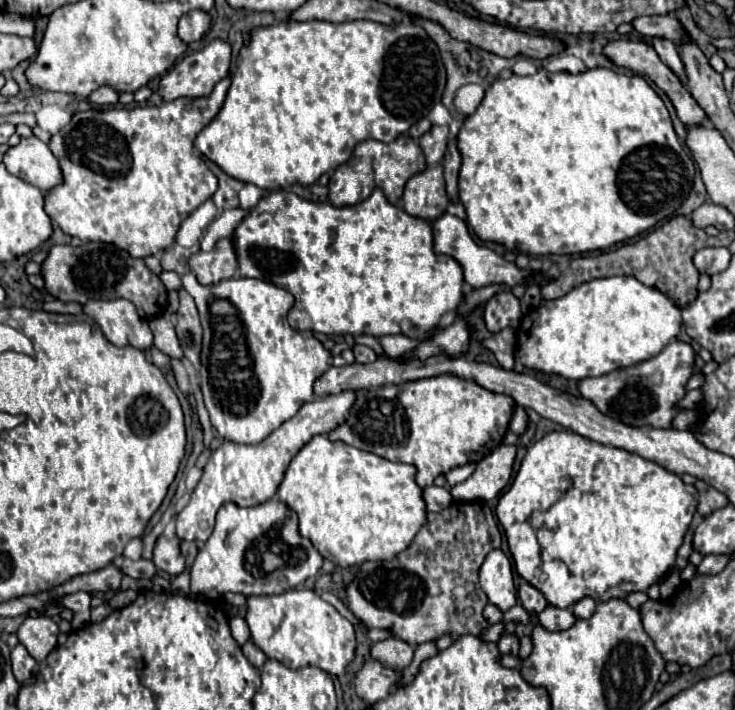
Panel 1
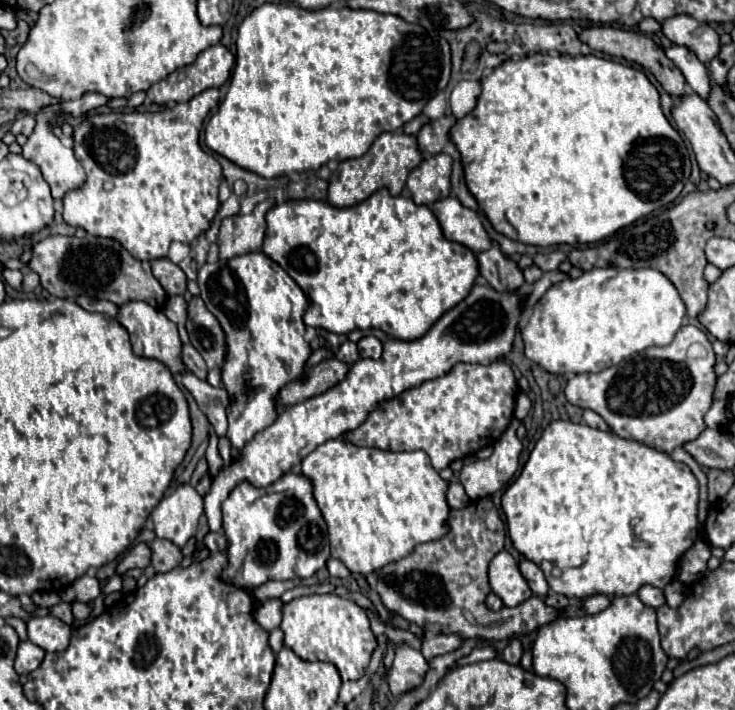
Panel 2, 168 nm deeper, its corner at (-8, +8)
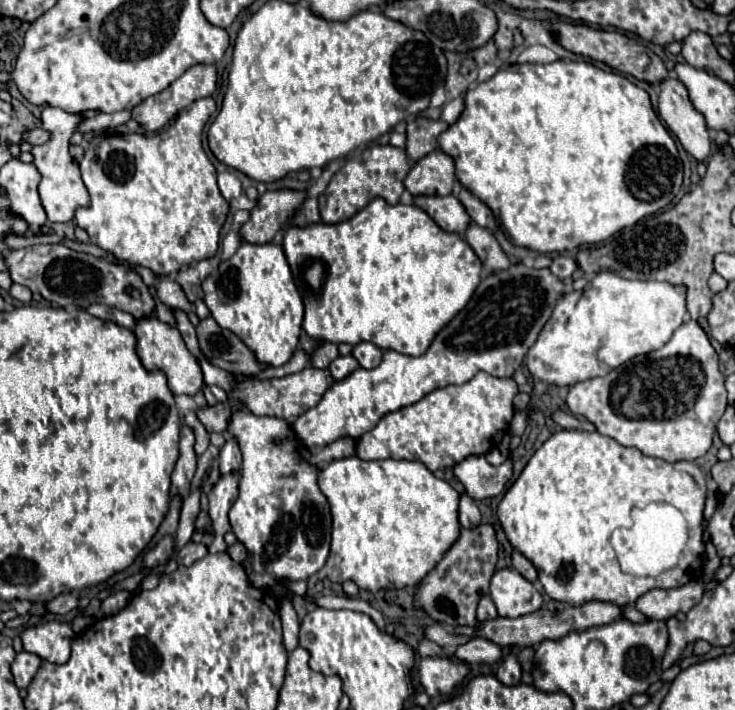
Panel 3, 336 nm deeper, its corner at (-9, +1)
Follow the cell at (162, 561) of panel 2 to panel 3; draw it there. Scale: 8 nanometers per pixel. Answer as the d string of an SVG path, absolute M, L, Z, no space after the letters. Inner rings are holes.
M186 543L180 551L178 551L178 565L192 565L196 559L204 557L208 553L208 549L204 545L198 543Z

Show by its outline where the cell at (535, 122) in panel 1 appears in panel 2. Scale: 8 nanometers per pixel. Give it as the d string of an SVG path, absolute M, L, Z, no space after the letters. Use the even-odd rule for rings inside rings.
M533 54L519 60L507 60L499 64L487 78L481 78L481 96L471 114L455 122L449 132L449 138L461 154L461 164L465 172L465 182L471 194L479 200L479 206L487 214L493 228L505 234L511 240L533 244L533 246L555 246L555 244L589 244L599 242L623 226L633 224L637 218L647 216L655 208L667 206L683 190L691 174L689 152L679 136L679 132L667 122L661 112L659 92L647 80L641 70L623 66L619 62L603 60L597 56L551 56L551 54Z

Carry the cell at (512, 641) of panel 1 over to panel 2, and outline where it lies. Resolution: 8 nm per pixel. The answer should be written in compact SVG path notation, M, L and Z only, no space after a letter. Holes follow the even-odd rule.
M513 638L513 640L509 640L507 648L503 650L503 660L505 660L507 664L519 664L521 654L523 654L521 642L519 642L519 638Z

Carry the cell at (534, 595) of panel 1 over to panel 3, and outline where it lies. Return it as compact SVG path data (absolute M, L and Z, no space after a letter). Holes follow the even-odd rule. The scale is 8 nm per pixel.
M518 551L512 553L512 565L514 565L514 569L516 569L524 579L528 579L530 583L534 583L534 581L538 579L534 565L532 565L522 553L518 553Z

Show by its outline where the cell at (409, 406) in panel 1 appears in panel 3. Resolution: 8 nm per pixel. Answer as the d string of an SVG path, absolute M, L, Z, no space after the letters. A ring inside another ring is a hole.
M476 373L464 385L434 389L414 405L388 413L380 423L358 439L356 455L366 461L376 459L418 459L430 471L460 463L468 455L484 455L498 447L514 417L512 399L518 393L512 377L492 377Z

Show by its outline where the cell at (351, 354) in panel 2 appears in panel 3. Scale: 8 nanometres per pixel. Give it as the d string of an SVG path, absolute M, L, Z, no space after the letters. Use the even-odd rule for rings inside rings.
M340 355L338 359L334 359L334 361L330 363L330 373L332 373L332 377L334 377L336 381L344 379L346 375L350 375L350 373L356 371L356 369L358 369L358 361L356 361L352 355Z

